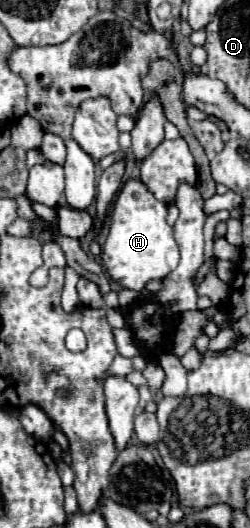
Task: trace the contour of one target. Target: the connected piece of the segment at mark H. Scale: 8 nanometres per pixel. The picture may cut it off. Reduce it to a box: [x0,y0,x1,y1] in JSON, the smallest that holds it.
[101,179,179,291]

